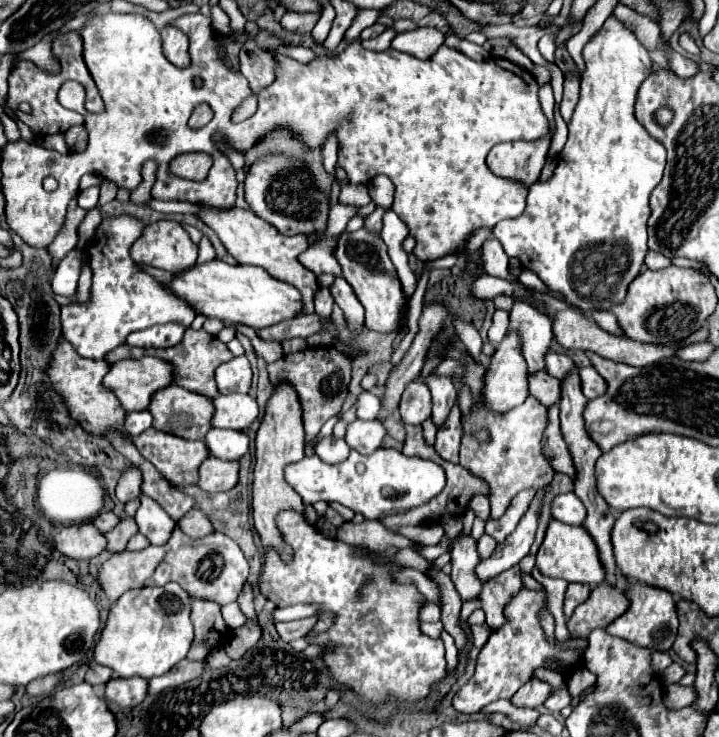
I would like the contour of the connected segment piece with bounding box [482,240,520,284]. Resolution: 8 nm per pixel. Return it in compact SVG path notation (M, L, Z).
M498 240L484 242L484 246L482 246L482 268L490 276L514 280L514 284L520 284L520 280L510 272L508 256L504 254L504 250L502 250L502 246L500 246Z

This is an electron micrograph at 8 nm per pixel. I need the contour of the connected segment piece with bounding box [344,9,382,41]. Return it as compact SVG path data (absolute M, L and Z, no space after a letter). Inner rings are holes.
M360 9L351 26L346 31L344 38L348 41L358 38L365 28L376 23L381 14L380 10Z

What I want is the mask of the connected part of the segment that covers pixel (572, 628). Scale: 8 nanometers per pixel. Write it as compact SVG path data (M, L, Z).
M600 584L590 592L590 598L582 602L572 618L566 620L566 628L572 638L588 638L594 628L606 628L612 620L624 614L628 600L622 590L610 584Z

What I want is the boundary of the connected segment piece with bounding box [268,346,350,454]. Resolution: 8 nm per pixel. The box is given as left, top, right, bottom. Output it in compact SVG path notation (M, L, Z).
M332 346L306 348L296 354L284 354L280 360L268 364L268 372L270 372L272 384L278 384L280 380L288 380L296 388L302 410L304 410L302 420L304 420L304 430L306 430L306 454L312 454L312 448L308 442L320 432L320 428L324 426L328 418L338 414L346 398L348 384L350 384L350 360Z

